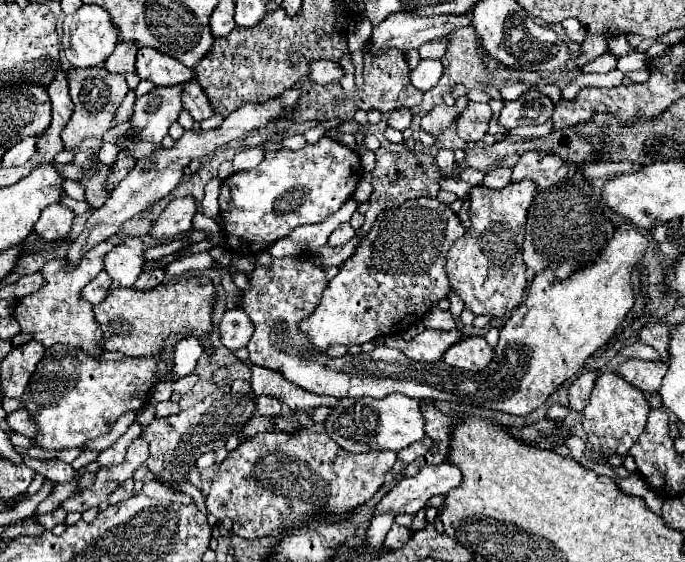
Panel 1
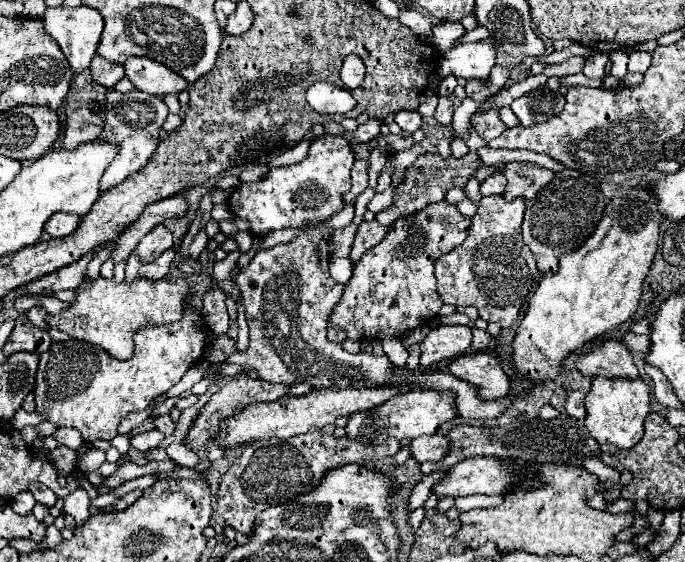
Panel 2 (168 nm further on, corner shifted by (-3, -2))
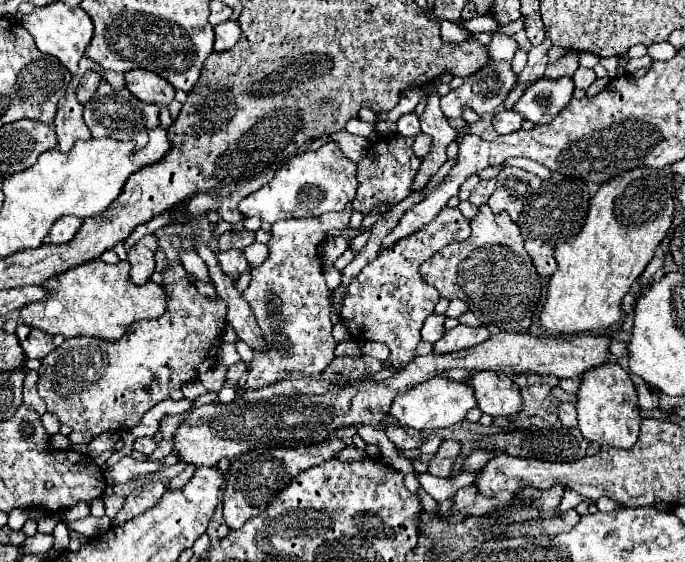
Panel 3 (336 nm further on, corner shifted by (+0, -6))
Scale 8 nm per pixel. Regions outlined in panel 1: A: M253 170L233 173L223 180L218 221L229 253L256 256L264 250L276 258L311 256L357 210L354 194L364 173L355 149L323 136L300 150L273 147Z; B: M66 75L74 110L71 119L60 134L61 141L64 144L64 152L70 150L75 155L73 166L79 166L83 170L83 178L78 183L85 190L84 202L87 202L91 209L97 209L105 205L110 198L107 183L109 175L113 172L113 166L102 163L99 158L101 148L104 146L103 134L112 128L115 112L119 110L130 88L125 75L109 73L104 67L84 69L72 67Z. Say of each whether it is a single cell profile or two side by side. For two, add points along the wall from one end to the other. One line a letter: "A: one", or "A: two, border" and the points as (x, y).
A: two, border (353, 197), (347, 199), (322, 221), (297, 225), (288, 234), (278, 239), (268, 250)
B: one

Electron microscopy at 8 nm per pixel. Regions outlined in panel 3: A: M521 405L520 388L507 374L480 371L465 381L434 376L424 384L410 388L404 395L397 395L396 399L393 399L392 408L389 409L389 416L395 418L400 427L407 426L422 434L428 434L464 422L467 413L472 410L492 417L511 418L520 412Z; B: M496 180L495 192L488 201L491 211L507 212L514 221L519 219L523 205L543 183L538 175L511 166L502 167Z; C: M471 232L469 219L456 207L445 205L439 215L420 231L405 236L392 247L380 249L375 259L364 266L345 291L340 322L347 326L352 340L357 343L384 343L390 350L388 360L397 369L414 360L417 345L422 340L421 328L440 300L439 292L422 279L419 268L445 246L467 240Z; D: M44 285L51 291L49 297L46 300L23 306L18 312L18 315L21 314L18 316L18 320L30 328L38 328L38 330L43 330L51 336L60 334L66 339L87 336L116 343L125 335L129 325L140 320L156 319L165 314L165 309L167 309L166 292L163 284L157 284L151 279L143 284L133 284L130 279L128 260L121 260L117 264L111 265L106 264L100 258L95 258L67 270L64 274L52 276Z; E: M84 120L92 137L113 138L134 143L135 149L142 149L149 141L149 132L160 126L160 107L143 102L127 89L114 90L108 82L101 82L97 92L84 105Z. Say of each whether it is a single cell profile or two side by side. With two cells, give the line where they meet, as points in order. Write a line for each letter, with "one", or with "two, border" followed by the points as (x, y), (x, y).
A: two, border (463, 382), (473, 392), (476, 401), (475, 409)
B: one
C: one
D: one
E: one

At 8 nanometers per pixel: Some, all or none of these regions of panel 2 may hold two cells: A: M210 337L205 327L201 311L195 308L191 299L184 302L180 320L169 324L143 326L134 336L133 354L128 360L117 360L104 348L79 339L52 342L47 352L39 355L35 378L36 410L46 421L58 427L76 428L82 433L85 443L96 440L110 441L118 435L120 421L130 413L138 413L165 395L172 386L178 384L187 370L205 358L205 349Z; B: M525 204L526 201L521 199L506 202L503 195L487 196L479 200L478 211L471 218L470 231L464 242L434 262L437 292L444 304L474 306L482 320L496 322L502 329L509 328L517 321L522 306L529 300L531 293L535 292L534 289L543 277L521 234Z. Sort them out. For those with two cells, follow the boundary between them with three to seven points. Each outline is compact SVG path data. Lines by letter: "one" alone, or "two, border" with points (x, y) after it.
A: one
B: one

